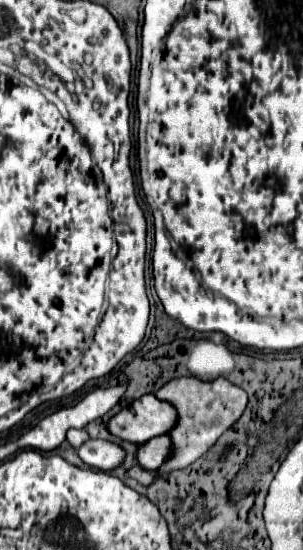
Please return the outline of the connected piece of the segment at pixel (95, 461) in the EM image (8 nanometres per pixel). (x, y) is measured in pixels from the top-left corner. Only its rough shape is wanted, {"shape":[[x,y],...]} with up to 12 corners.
{"shape":[[87,440],[79,458],[97,470],[123,462],[123,448],[109,440]]}

